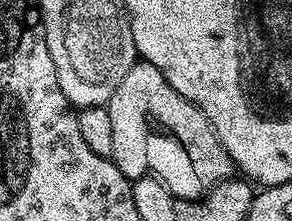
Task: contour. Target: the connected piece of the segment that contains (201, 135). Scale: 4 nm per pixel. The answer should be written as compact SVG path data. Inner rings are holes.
M140 59L126 71L122 83L114 91L107 106L110 115L112 134L114 134L114 151L111 161L122 170L127 170L128 153L136 151L136 141L144 141L144 113L156 113L164 125L172 125L176 133L180 133L180 141L188 145L188 153L192 153L192 161L196 161L196 173L200 177L208 177L208 181L226 181L233 176L234 166L226 147L218 139L214 127L202 115L202 111L194 103L190 103L170 83L166 83L166 75L158 71L149 61Z

